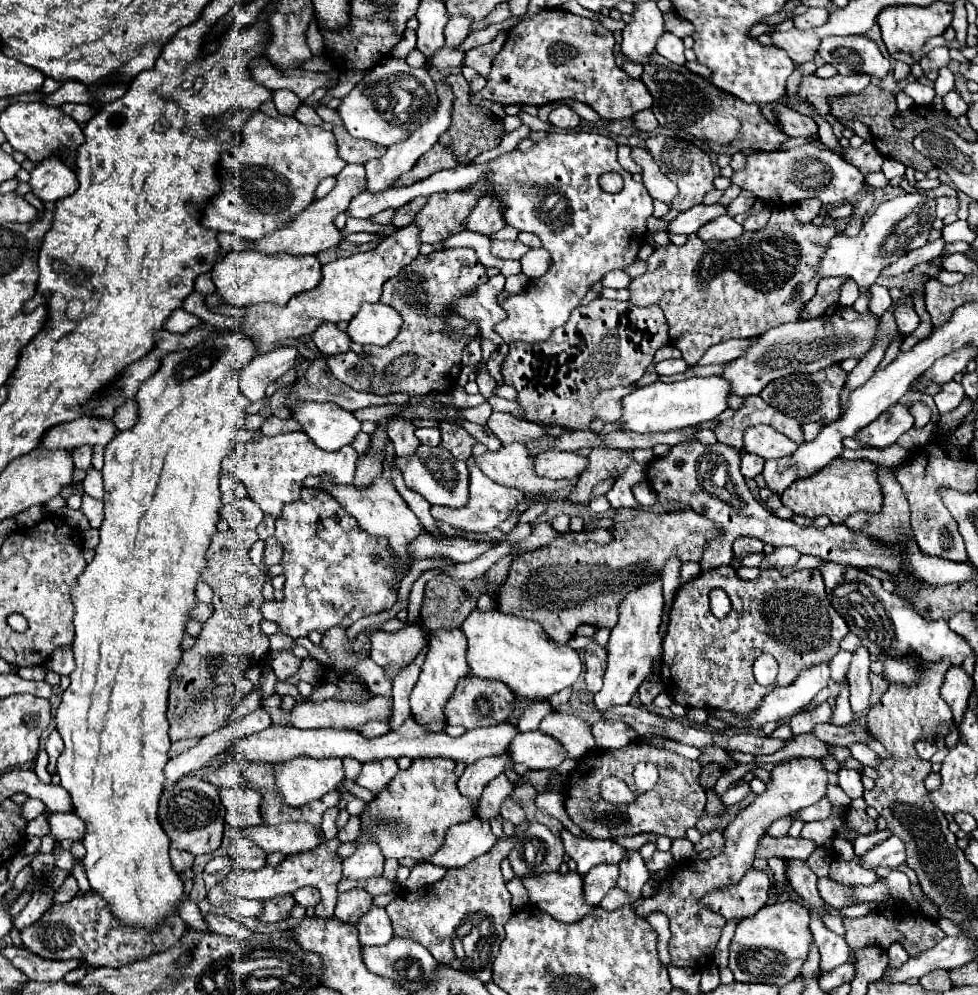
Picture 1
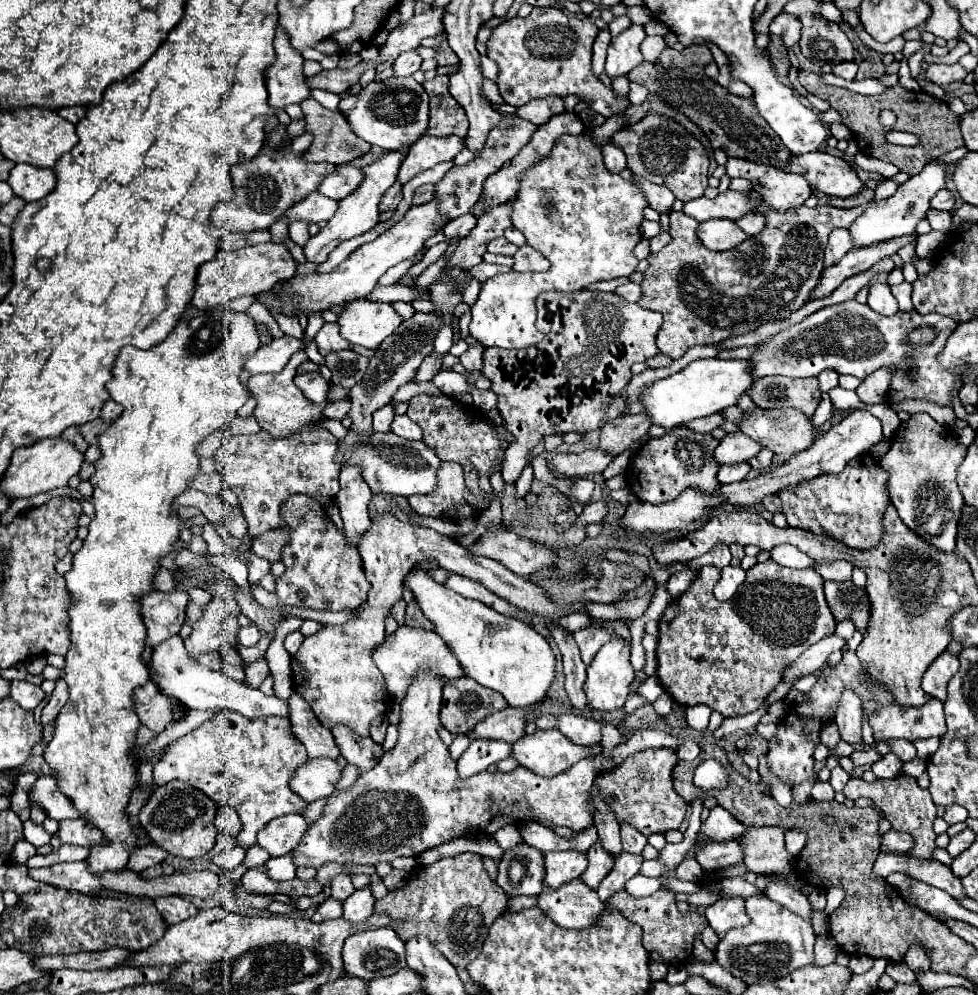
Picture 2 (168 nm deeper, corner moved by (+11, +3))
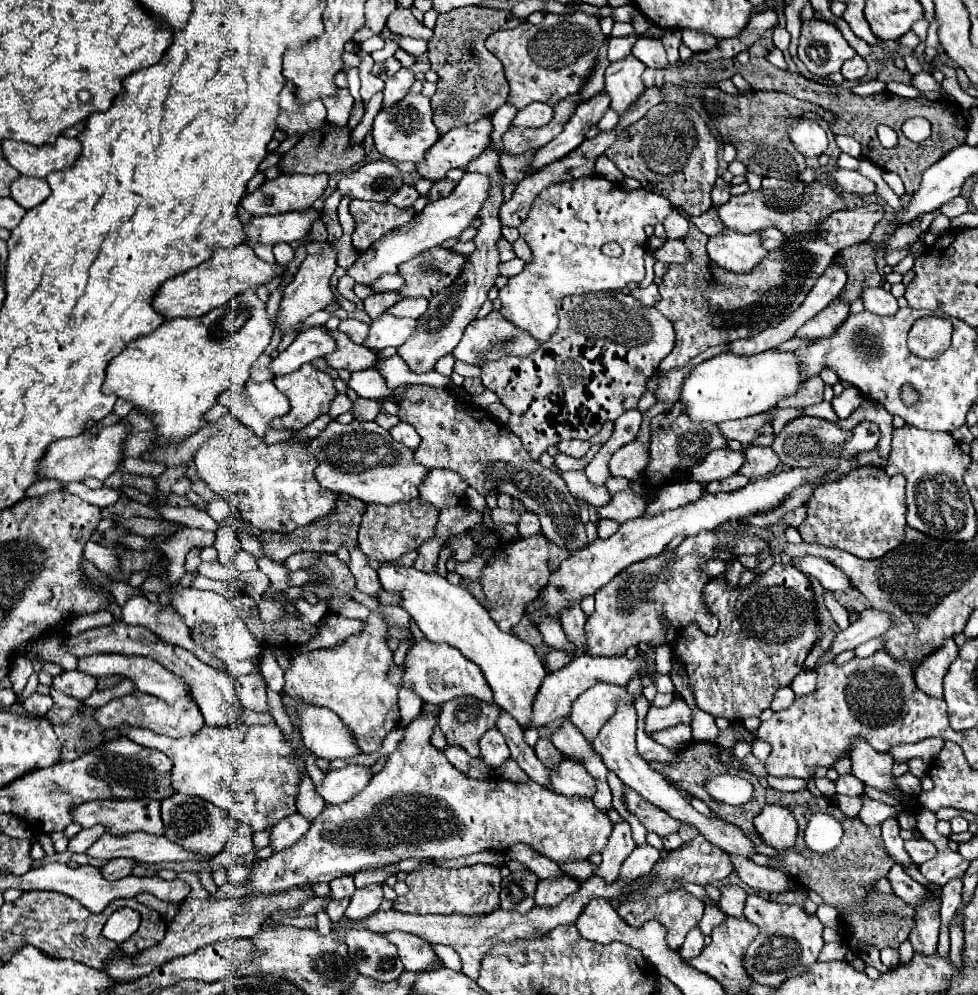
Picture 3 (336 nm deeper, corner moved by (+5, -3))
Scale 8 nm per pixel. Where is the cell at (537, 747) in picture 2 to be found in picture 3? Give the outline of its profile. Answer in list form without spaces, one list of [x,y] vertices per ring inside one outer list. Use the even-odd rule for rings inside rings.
[[[560,760],[558,772],[550,772],[550,782],[552,790],[564,796],[592,798],[596,792],[594,778],[584,770],[584,766],[570,760]]]

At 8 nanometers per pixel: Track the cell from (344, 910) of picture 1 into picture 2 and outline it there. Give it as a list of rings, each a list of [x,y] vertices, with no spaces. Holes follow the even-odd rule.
[[[338,874],[332,878],[332,898],[338,900],[338,902],[344,902],[348,896],[354,894],[354,886],[350,882],[350,876],[348,874]]]

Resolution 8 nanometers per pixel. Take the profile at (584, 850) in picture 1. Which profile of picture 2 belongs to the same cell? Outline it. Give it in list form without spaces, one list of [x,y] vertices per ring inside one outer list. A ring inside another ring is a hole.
[[[578,850],[546,852],[544,864],[546,864],[544,884],[550,888],[558,888],[560,884],[580,878],[580,874],[586,870],[586,852]]]

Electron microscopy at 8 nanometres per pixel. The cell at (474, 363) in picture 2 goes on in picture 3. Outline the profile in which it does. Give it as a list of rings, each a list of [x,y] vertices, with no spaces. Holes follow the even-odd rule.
[[[492,310],[486,318],[476,318],[472,322],[472,326],[468,326],[468,330],[464,330],[464,338],[460,340],[460,346],[456,346],[456,350],[452,350],[452,356],[456,360],[468,362],[468,364],[480,364],[480,362],[498,360],[508,354],[528,356],[538,348],[540,348],[540,344],[536,342],[536,338],[532,338],[530,334],[524,334],[524,330],[516,330],[516,326],[512,326],[512,322],[508,322],[500,314],[500,310]]]

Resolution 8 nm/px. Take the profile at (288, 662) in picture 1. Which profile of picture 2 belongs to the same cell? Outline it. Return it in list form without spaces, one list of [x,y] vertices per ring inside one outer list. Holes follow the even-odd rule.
[[[260,658],[260,660],[252,662],[252,664],[248,664],[244,668],[244,672],[246,672],[246,684],[252,686],[252,688],[258,688],[270,676],[268,660],[266,658]]]

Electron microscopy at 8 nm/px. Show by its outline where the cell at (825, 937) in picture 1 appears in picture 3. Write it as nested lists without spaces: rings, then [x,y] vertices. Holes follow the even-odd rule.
[[[732,854],[730,858],[732,858],[732,868],[740,876],[740,880],[756,890],[766,890],[774,894],[774,892],[788,890],[788,886],[792,884],[790,876],[780,870],[774,870],[768,866],[756,866],[750,858],[736,858]]]

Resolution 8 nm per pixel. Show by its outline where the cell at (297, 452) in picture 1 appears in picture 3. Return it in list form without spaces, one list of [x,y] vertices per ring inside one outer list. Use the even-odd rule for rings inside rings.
[[[232,414],[214,422],[214,434],[196,450],[194,464],[198,476],[240,510],[242,518],[260,530],[292,532],[328,514],[338,494],[324,490],[316,478],[316,460],[306,452],[306,442],[264,444],[252,430]]]

